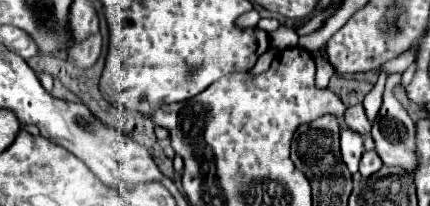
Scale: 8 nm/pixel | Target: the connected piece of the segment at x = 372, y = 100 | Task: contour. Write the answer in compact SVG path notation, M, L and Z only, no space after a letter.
M386 74L378 76L378 82L374 84L374 90L372 90L372 92L368 92L368 94L366 94L366 98L364 98L364 110L366 110L366 114L368 114L368 120L370 120L370 122L376 118L376 114L378 114L378 110L380 110L380 106L382 106L382 92L384 92L384 84L386 84Z

